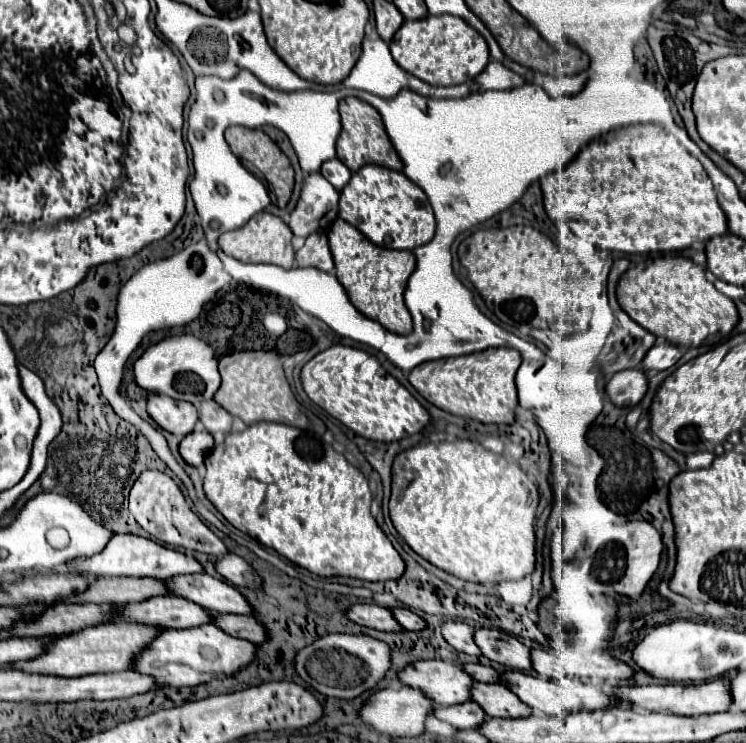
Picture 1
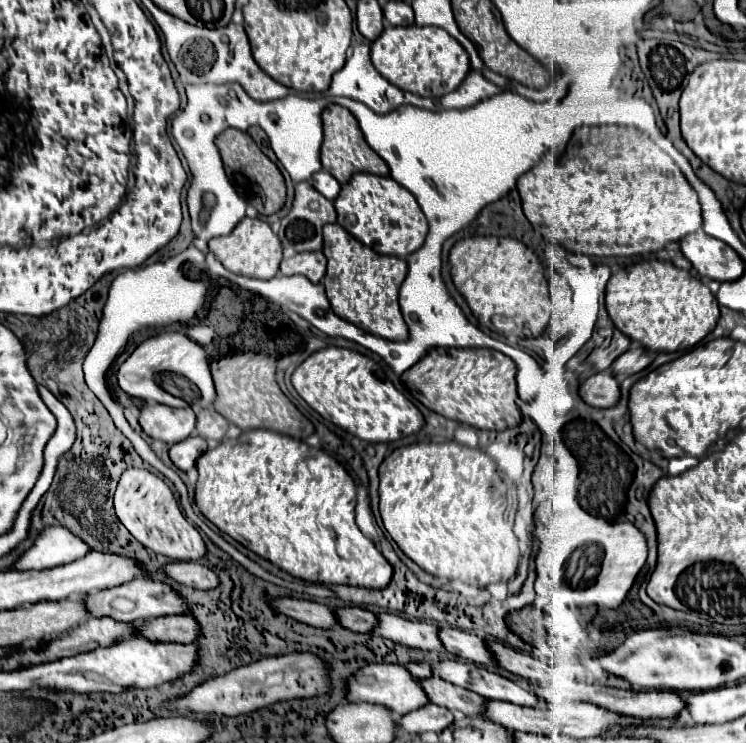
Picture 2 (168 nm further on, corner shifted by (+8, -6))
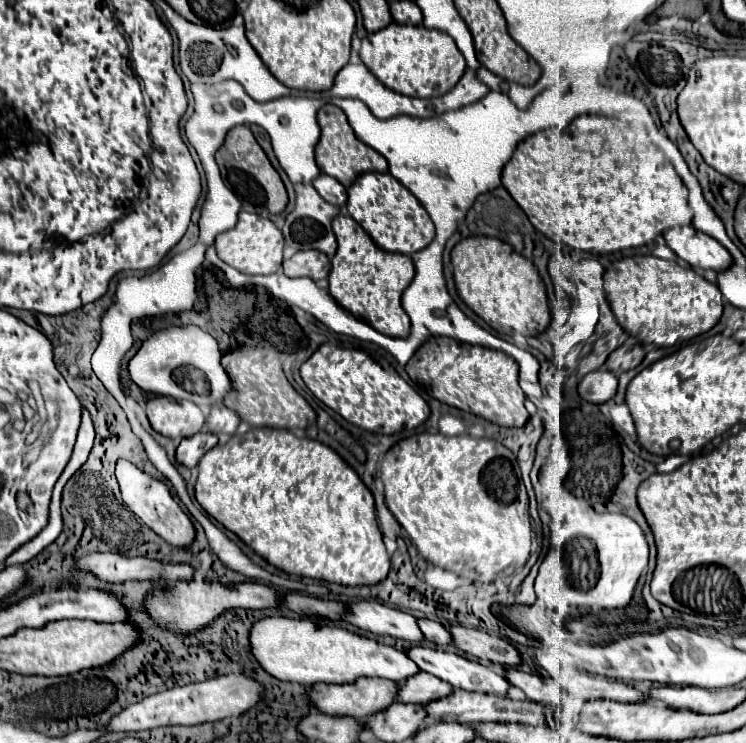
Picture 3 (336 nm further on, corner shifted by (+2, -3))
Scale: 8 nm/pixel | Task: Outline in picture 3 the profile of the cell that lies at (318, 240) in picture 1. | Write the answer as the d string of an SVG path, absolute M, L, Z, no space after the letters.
M297 252L283 262L283 272L287 276L309 276L311 280L323 280L329 276L329 258L323 252Z

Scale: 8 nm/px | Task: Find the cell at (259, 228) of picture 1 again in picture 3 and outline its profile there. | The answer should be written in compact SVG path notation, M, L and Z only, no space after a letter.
M241 212L235 228L217 236L215 248L223 262L243 274L275 274L283 264L283 234L269 218L259 214Z

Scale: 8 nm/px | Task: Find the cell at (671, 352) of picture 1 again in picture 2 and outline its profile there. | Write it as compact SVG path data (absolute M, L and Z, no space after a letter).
M633 341L631 347L611 363L609 369L613 371L613 375L633 375L633 373L645 369L651 361L653 361L653 357L647 353L647 349L641 347L641 343Z

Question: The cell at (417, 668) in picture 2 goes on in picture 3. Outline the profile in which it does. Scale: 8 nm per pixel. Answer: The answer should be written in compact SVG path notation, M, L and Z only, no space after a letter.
M263 618L251 628L251 652L257 662L275 678L317 684L317 682L353 682L359 676L377 676L403 682L419 672L419 666L401 650L377 644L353 632L315 624L309 618Z

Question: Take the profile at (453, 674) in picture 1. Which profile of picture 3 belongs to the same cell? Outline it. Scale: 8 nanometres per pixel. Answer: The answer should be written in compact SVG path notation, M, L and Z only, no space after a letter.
M359 678L351 684L315 684L309 692L309 698L319 712L337 714L337 716L353 716L353 718L365 720L367 716L373 716L375 712L387 710L391 704L395 704L397 702L395 692L399 692L399 684L393 680Z

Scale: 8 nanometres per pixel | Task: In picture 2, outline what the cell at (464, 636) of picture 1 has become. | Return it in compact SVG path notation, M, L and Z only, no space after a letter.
M375 613L377 623L373 627L373 635L381 639L389 639L393 643L405 647L417 647L423 651L443 651L441 643L437 643L437 625L423 621L409 621L393 613Z

